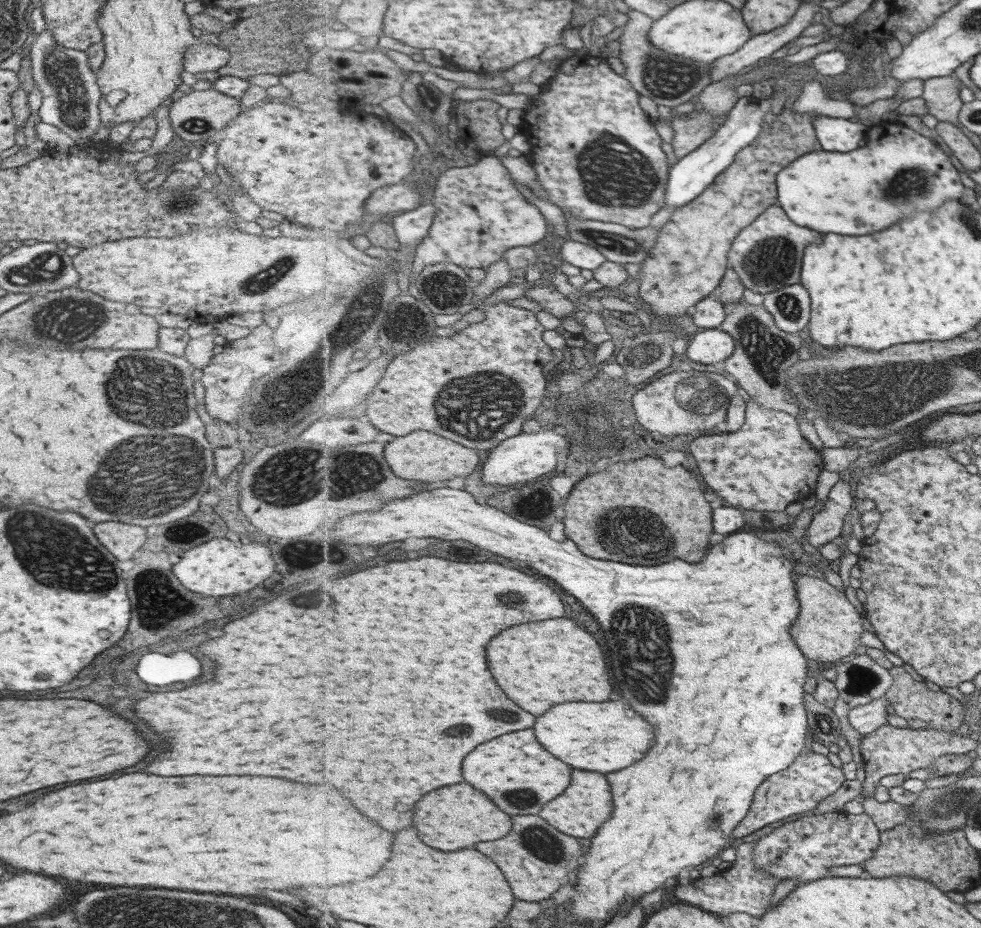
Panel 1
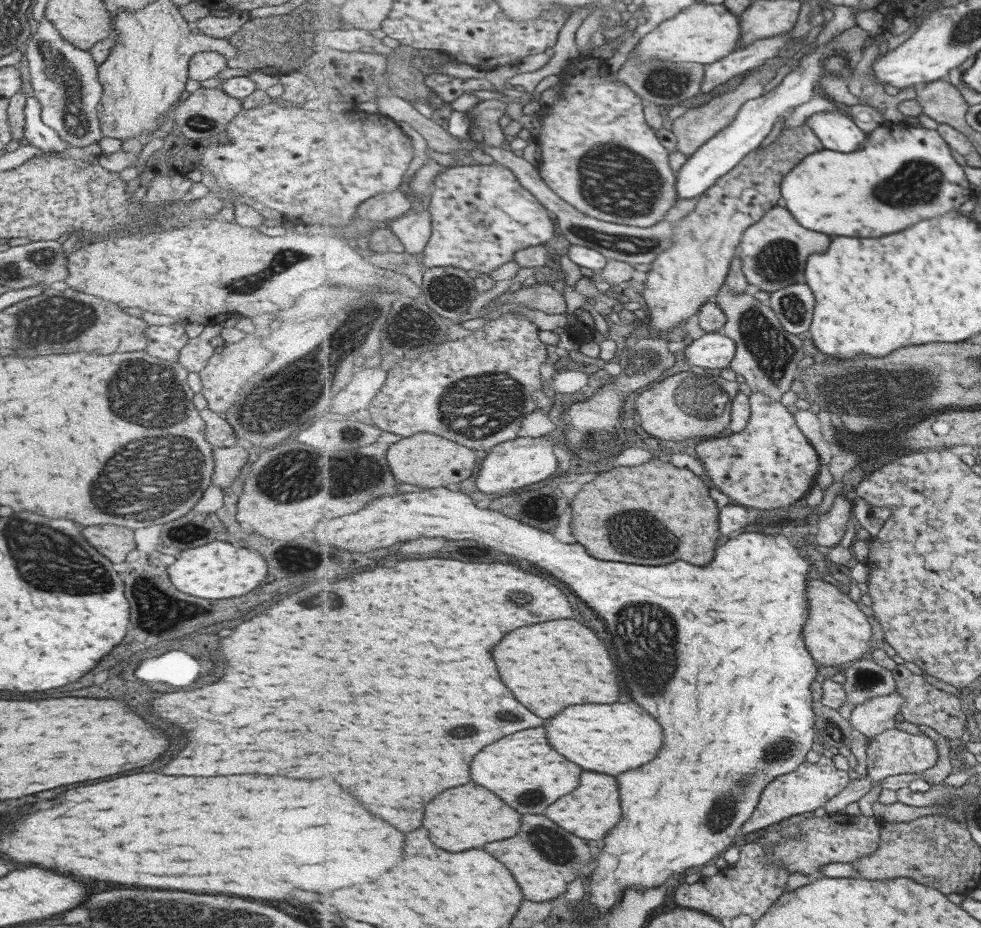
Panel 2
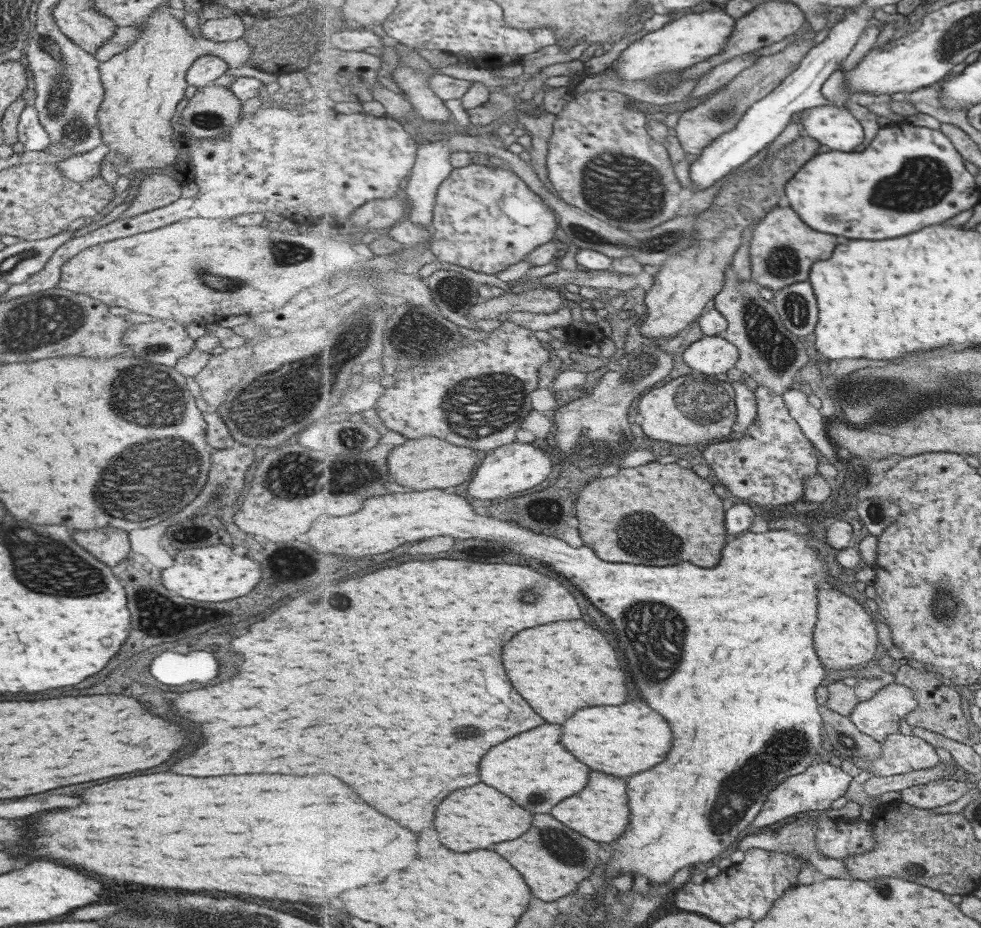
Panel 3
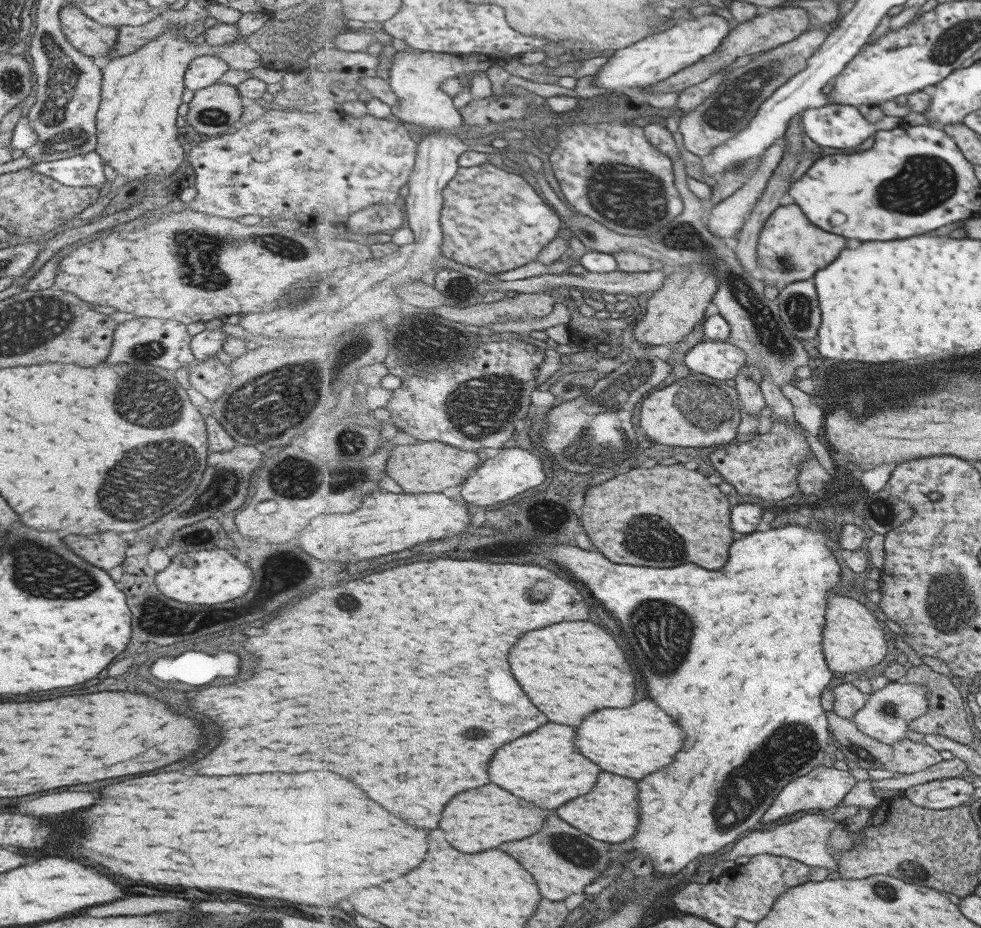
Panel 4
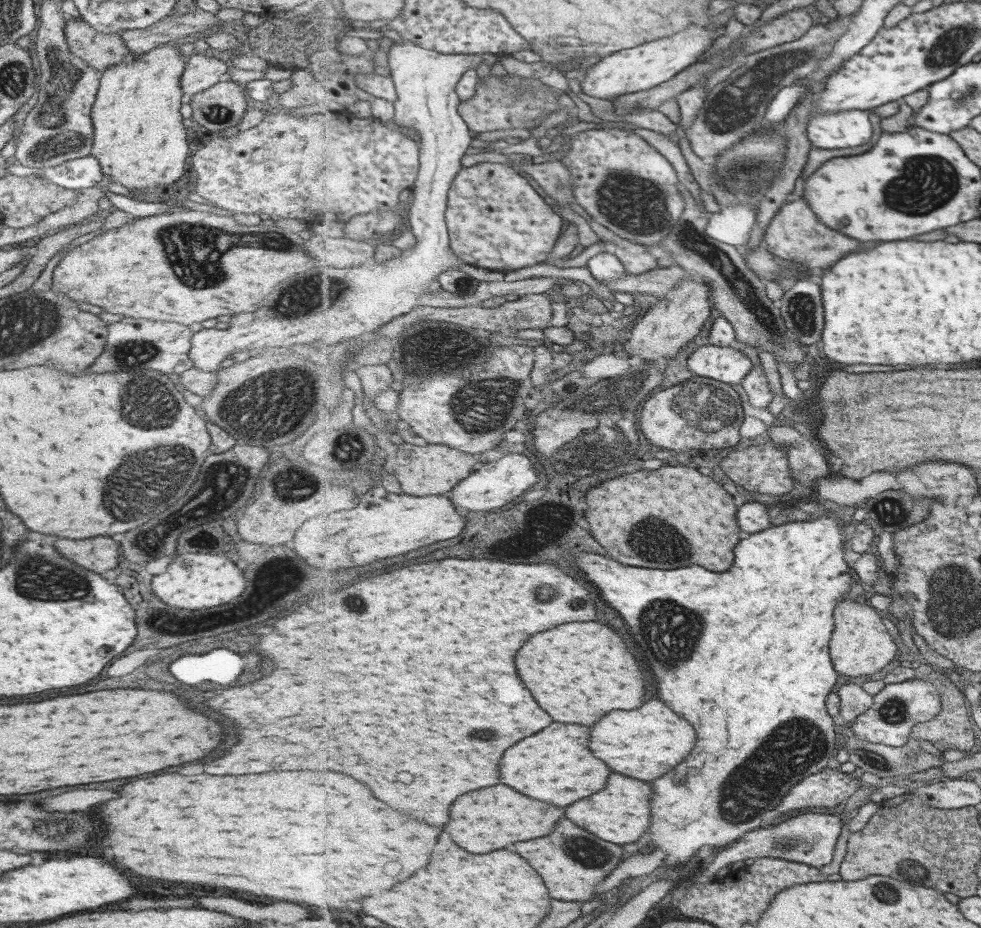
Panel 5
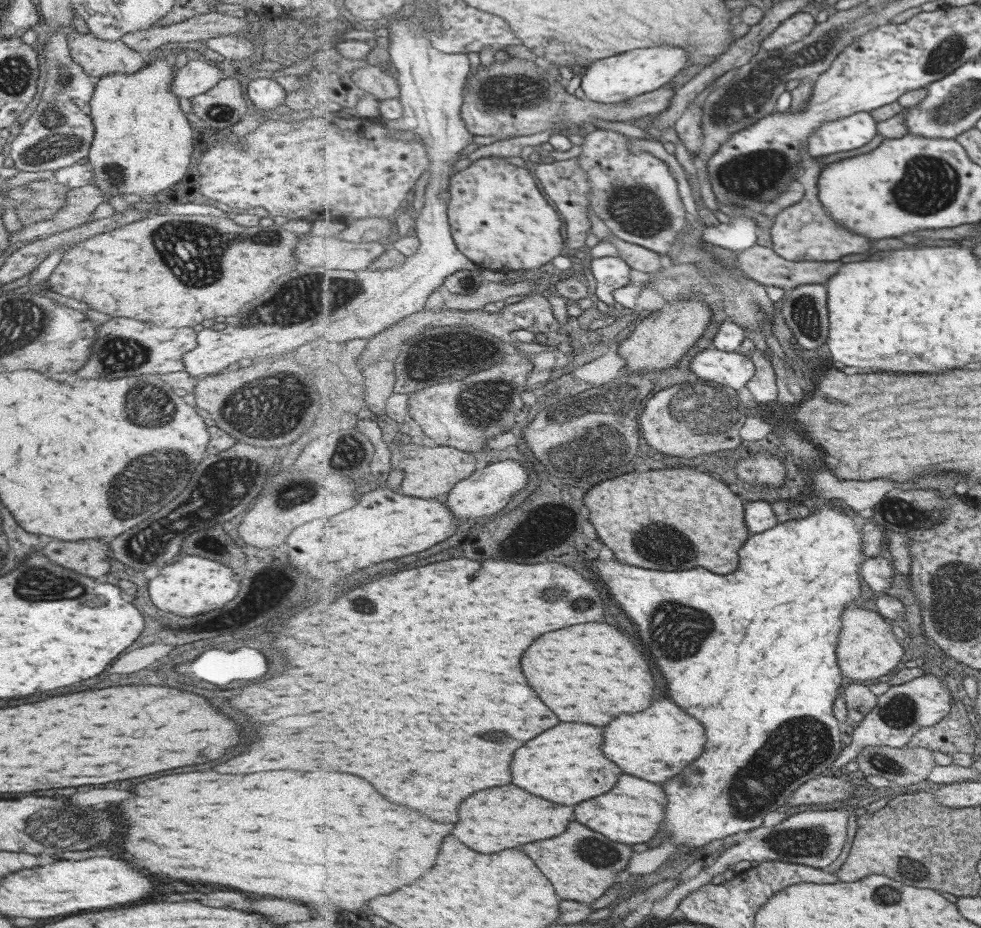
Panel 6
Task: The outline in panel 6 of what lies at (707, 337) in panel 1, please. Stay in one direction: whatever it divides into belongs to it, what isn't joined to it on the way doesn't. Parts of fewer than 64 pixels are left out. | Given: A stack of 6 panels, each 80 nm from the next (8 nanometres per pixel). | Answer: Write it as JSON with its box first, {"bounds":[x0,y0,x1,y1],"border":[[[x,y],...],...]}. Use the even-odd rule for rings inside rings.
{"bounds":[690,346,756,388],"border":[[[709,346],[697,353],[690,368],[697,377],[729,386],[745,388],[756,376],[756,364],[751,357],[736,352],[725,352]]]}

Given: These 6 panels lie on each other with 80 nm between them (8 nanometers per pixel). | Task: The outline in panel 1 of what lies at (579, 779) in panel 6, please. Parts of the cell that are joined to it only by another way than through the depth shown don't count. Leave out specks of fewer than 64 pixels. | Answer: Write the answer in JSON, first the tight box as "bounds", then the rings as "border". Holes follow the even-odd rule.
{"bounds":[465,730,573,816],"border":[[[535,730],[513,732],[481,744],[475,752],[467,756],[465,762],[465,780],[475,788],[489,794],[505,812],[519,816],[519,814],[539,814],[545,804],[553,798],[561,796],[571,784],[573,768],[563,760],[557,760],[549,750],[545,750]],[[529,790],[533,790],[533,802],[529,804]],[[515,794],[515,800],[513,800]]]}

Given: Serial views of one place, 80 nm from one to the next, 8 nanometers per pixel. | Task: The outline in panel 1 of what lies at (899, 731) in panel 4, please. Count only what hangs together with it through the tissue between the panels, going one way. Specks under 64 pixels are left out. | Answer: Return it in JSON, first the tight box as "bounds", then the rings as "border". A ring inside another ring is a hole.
{"bounds":[849,700,889,736],"border":[[[875,700],[870,704],[857,706],[849,713],[849,722],[862,736],[871,734],[889,722],[889,700]]]}

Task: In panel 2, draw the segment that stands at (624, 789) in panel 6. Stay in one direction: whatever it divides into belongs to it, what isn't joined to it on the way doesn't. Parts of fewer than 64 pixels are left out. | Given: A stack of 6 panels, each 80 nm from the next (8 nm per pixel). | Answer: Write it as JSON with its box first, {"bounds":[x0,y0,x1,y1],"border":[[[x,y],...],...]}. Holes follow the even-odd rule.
{"bounds":[545,772,623,840],"border":[[[585,772],[585,784],[581,784],[577,792],[571,792],[569,796],[565,796],[565,800],[557,800],[557,804],[553,804],[553,808],[549,808],[549,812],[545,814],[551,820],[557,820],[557,824],[567,828],[569,832],[585,840],[603,840],[623,818],[617,778],[599,774],[599,772]]]}

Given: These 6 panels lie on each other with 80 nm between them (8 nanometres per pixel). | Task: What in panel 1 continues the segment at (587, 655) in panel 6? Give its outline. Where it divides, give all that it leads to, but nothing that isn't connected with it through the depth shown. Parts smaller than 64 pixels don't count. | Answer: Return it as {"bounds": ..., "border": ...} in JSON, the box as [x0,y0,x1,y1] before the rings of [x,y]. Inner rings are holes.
{"bounds":[489,618,613,716],"border":[[[569,618],[521,624],[501,632],[489,644],[489,664],[509,698],[535,716],[563,702],[605,702],[613,694],[611,666],[603,648],[585,628]]]}

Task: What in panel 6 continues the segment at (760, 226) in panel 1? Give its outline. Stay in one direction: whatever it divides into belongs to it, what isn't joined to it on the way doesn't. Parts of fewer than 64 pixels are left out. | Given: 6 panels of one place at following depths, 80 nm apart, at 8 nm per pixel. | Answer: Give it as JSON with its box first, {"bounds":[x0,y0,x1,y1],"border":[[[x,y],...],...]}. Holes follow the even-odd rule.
{"bounds":[769,156,871,262],"border":[[[817,156],[805,167],[799,181],[805,186],[805,195],[794,205],[783,209],[774,218],[774,224],[769,230],[773,243],[773,250],[777,251],[783,258],[791,261],[819,261],[833,262],[845,260],[849,254],[863,254],[871,250],[871,240],[865,236],[859,236],[849,228],[843,228],[837,224],[821,202],[819,196],[818,182],[824,164]]]}

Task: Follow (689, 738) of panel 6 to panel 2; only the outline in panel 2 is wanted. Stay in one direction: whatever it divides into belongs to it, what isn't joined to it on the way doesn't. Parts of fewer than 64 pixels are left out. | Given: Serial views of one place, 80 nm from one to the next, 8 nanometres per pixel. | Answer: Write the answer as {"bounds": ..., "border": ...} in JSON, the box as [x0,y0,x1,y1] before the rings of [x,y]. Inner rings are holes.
{"bounds":[547,702,663,776],"border":[[[617,702],[617,704],[577,704],[573,708],[567,708],[565,712],[561,712],[561,716],[557,716],[557,720],[549,720],[547,722],[549,728],[549,740],[553,740],[553,746],[559,752],[565,752],[565,756],[569,756],[569,760],[581,764],[585,770],[593,770],[593,772],[601,772],[601,774],[611,774],[611,776],[619,776],[627,770],[635,770],[641,768],[643,764],[651,762],[657,758],[659,750],[663,748],[663,726],[659,724],[659,720],[645,712],[637,702]]]}

